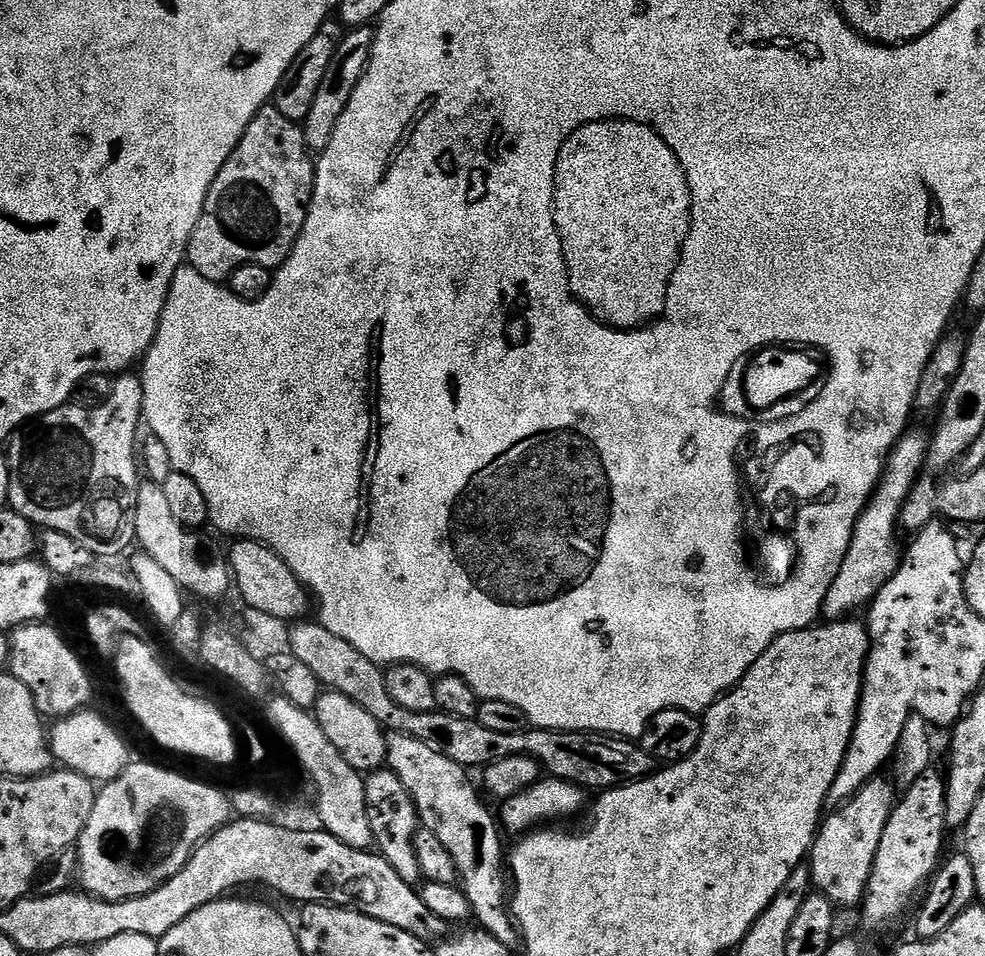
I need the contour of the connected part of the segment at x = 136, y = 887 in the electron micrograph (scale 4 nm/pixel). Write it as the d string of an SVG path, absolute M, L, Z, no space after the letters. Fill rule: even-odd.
M129 763L122 775L117 776L115 780L107 781L97 791L94 810L90 810L90 818L82 830L78 843L75 845L74 851L78 861L79 887L87 892L88 895L97 896L100 900L129 900L135 896L153 892L159 884L164 884L170 878L174 878L174 874L178 874L178 870L182 870L182 866L186 866L186 862L192 857L192 851L207 836L212 836L223 824L229 823L233 816L232 802L227 791L224 793L222 789L215 788L212 784L203 784L200 780L191 780L190 777L183 776L180 772L171 772L168 768L159 768L156 764Z

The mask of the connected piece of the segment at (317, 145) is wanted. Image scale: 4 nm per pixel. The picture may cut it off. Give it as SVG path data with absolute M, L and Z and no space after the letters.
M368 26L345 31L342 42L334 54L334 59L330 61L330 66L326 70L326 78L322 78L322 86L318 86L318 94L314 94L314 106L310 106L310 114L302 122L304 141L309 152L319 154L326 150L326 146L330 146L334 126L338 122L338 118L342 118L342 110L346 110L346 106L370 62L373 35L373 29Z

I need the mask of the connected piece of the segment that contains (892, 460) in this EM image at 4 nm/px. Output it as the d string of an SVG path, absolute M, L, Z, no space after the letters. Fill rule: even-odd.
M905 431L888 453L884 475L881 476L880 483L876 485L876 490L872 494L872 499L868 501L856 524L848 553L842 562L842 570L838 570L838 578L834 578L830 586L830 594L826 594L823 615L829 621L847 617L855 613L852 612L855 608L862 607L863 609L865 605L875 600L882 586L900 568L902 544L900 548L899 542L896 541L900 511L904 503L908 501L908 495L912 492L913 486L916 485L925 467L930 443L927 435L923 436L920 432L912 431Z

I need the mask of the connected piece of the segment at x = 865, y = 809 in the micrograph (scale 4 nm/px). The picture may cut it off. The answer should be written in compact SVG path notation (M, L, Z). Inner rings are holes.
M880 779L868 780L852 800L839 805L836 813L821 823L812 842L812 888L841 909L852 908L855 904L857 907L863 901L870 870L874 866L874 854L878 850L878 842L882 842L882 830L886 830L888 816L894 807L893 785Z

